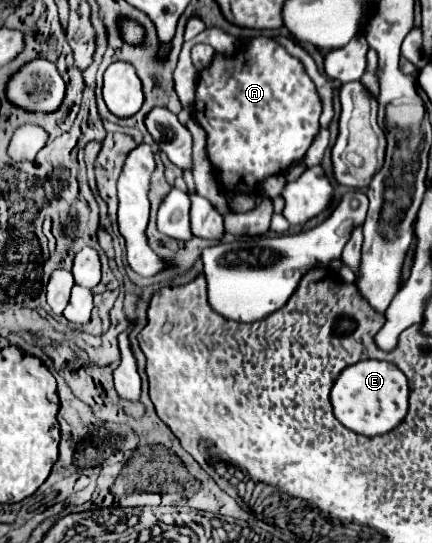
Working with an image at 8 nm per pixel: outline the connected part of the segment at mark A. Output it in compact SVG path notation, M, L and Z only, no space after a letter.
M266 35L248 37L232 57L216 53L212 65L200 71L196 101L192 107L194 121L206 131L206 153L212 163L212 175L218 183L224 183L224 191L232 195L258 195L264 179L284 173L294 163L302 161L320 131L320 115L322 99L308 73L304 73L302 61L290 55L276 39Z

